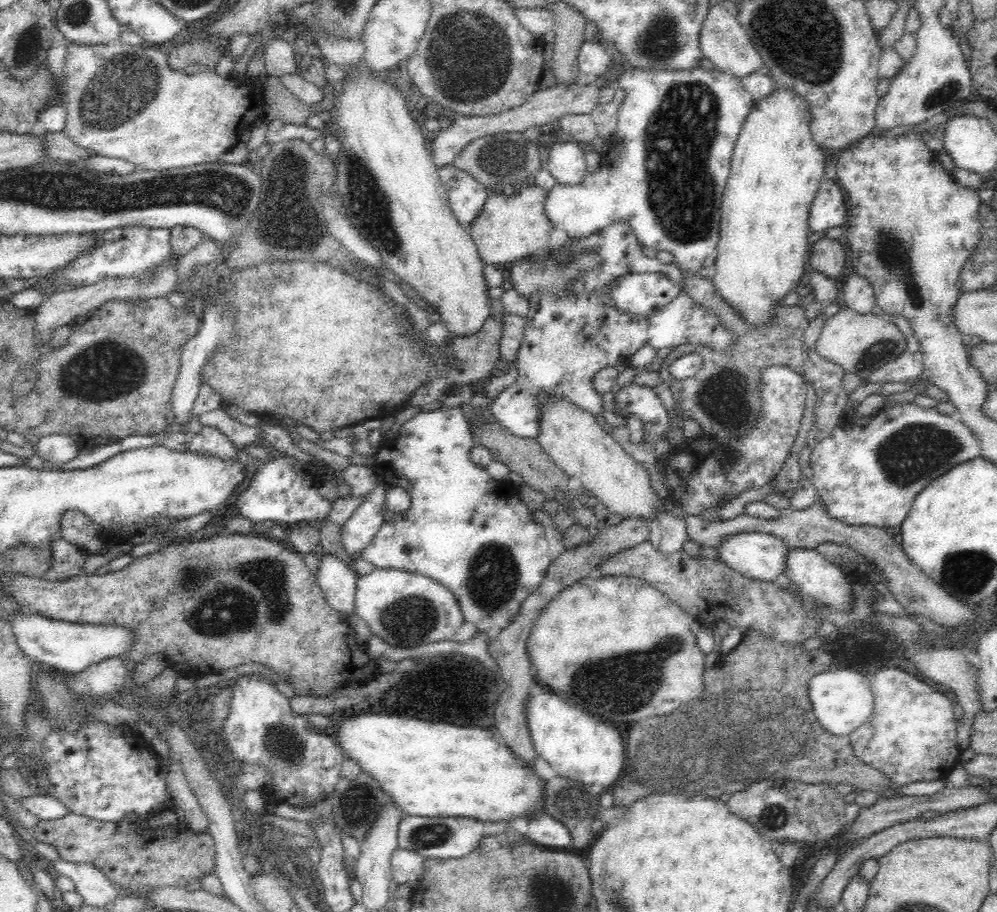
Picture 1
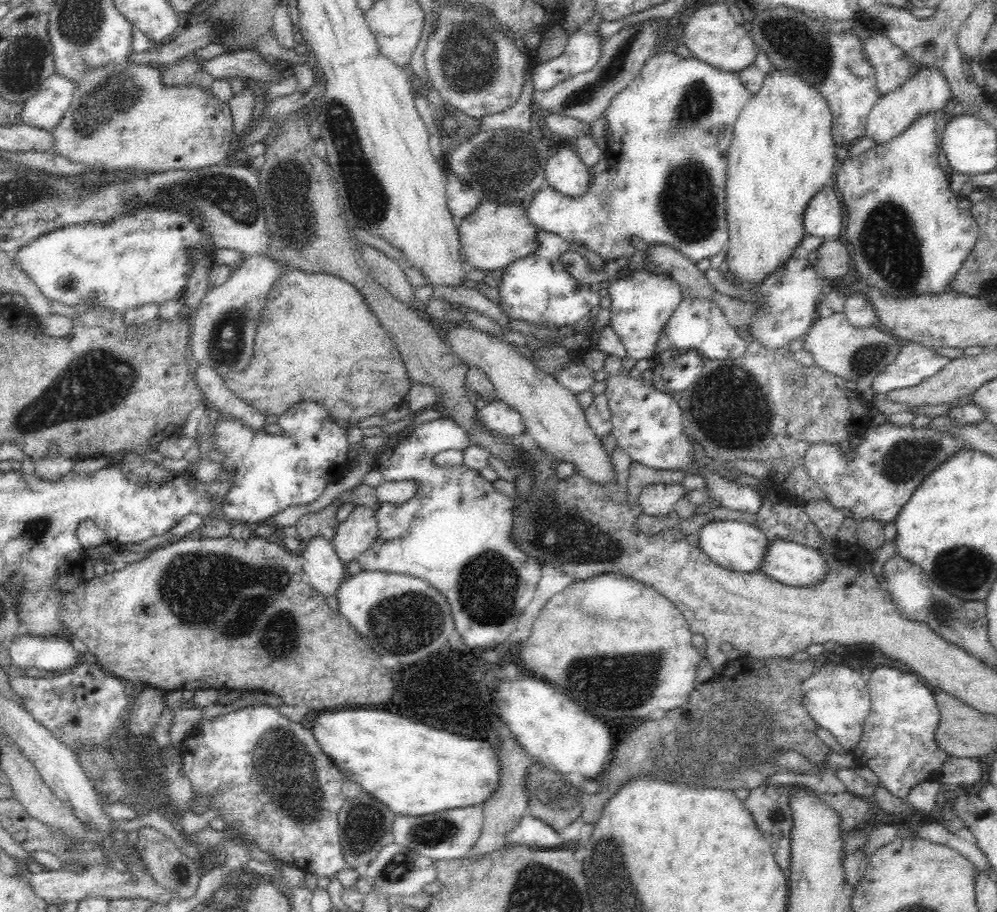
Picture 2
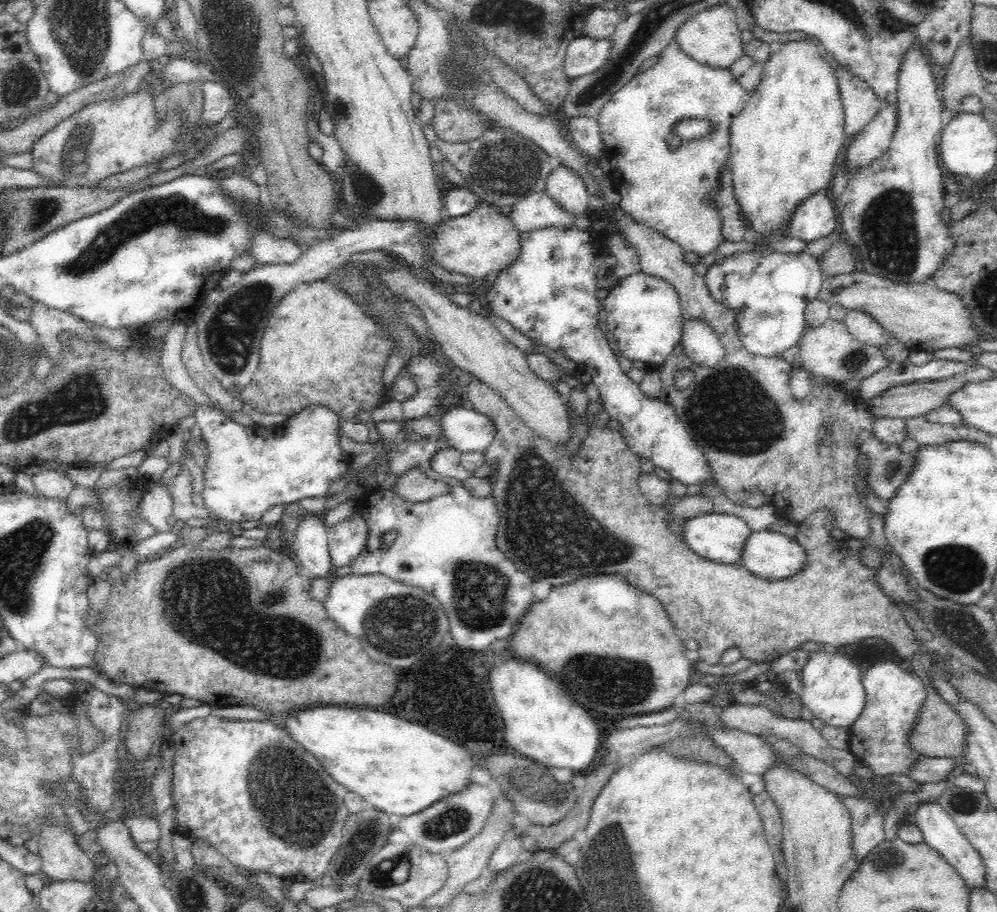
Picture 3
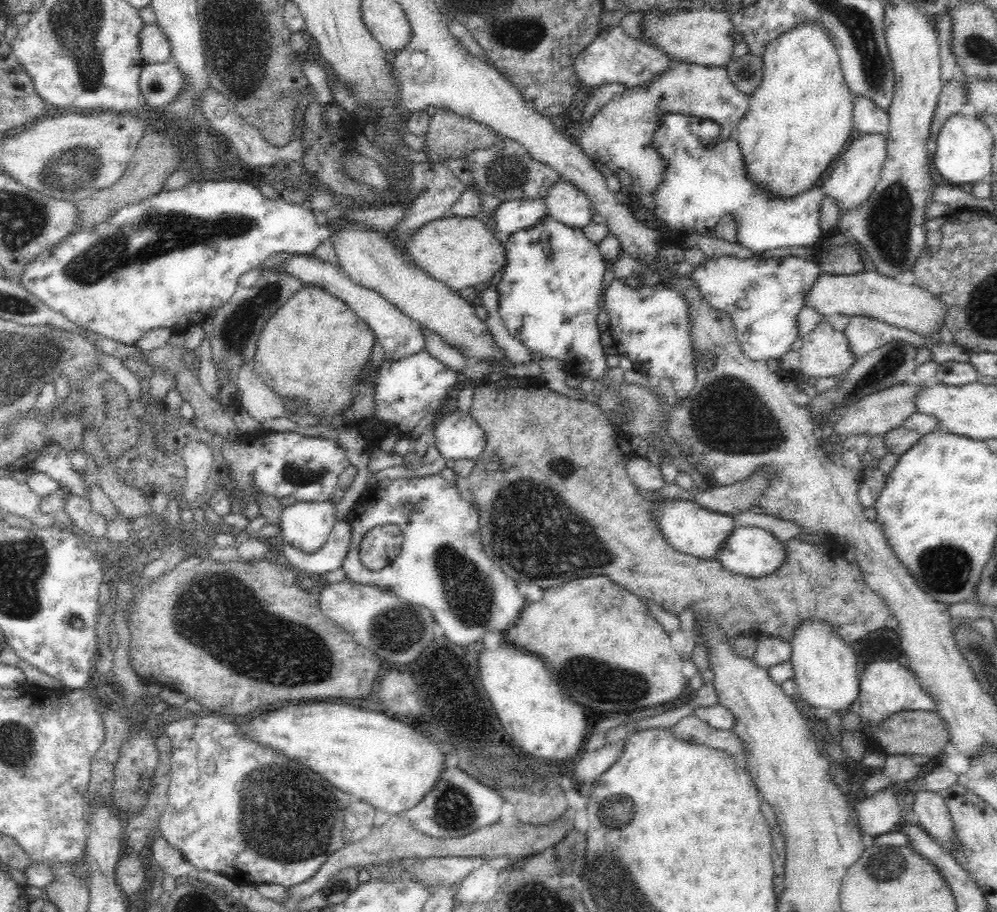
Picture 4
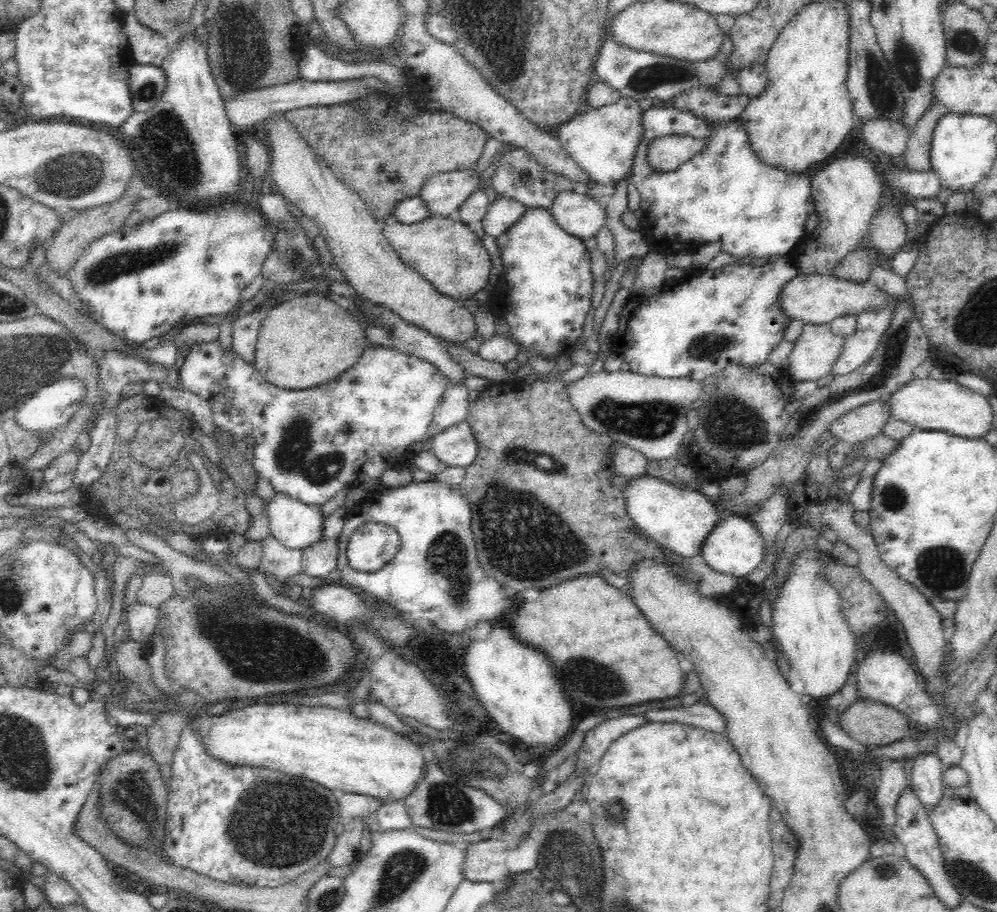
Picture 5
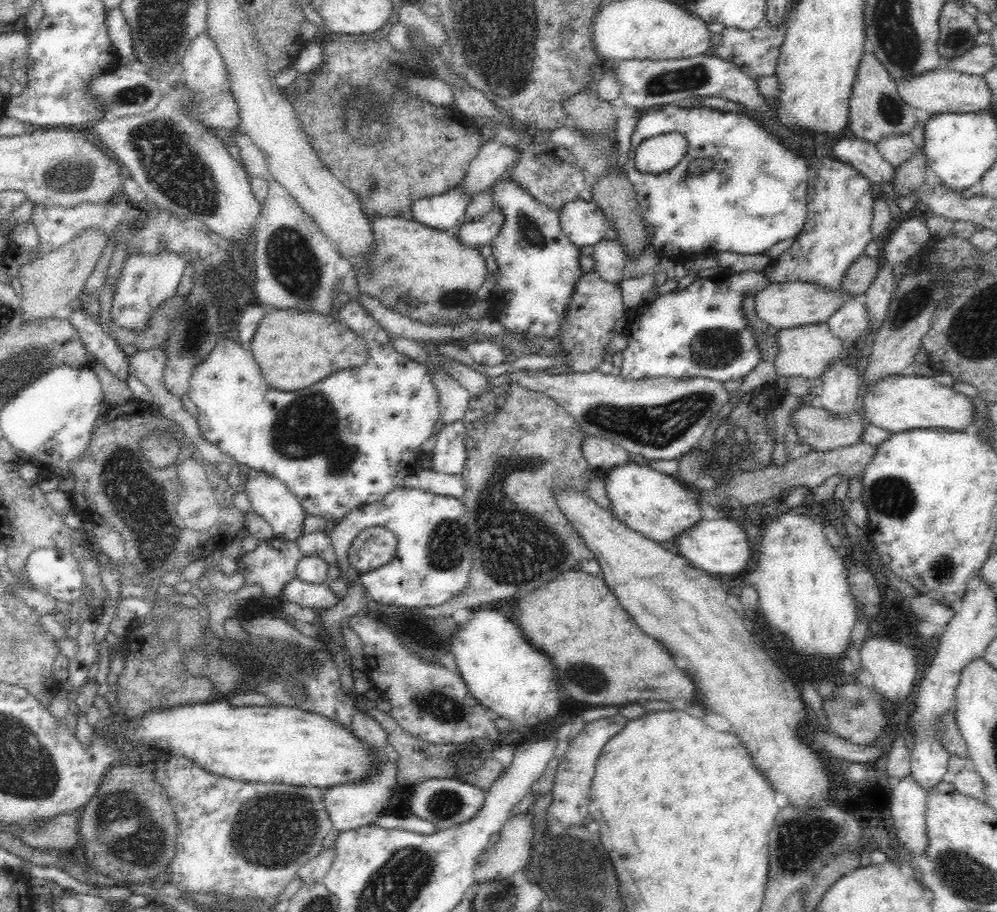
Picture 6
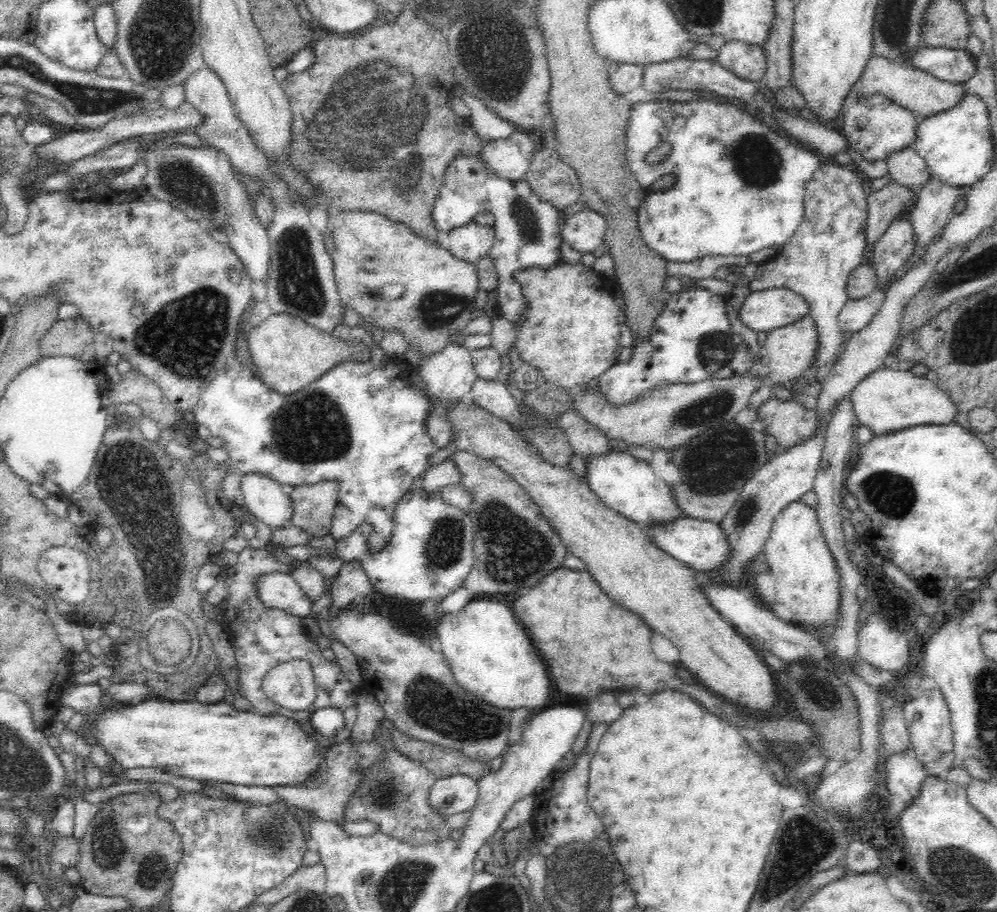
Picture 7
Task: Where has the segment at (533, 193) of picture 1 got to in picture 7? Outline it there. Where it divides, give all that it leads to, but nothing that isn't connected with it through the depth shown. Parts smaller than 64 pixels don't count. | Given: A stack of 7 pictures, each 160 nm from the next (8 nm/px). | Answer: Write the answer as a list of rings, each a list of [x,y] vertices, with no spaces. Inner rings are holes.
[[[335,210],[328,213],[326,226],[322,231],[326,253],[332,259],[334,281],[338,289],[340,304],[343,310],[354,310],[359,316],[359,322],[372,323],[375,327],[388,331],[400,331],[408,341],[411,351],[419,351],[421,361],[428,360],[436,353],[448,348],[451,338],[462,330],[476,314],[474,298],[479,288],[475,265],[452,255],[448,249],[432,240],[416,235],[404,223],[392,221],[381,214],[364,210]],[[388,284],[401,284],[403,294],[394,300],[389,300],[382,294],[382,288]]]

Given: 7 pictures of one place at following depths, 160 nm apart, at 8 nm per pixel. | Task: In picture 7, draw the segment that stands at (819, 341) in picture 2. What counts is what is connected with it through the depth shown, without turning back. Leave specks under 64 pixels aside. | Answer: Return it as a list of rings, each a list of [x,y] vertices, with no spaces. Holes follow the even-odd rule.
[[[809,315],[798,318],[792,324],[768,331],[763,349],[770,369],[768,385],[786,384],[798,379],[803,372],[808,371],[813,366],[818,348],[818,331],[816,331],[816,325]]]

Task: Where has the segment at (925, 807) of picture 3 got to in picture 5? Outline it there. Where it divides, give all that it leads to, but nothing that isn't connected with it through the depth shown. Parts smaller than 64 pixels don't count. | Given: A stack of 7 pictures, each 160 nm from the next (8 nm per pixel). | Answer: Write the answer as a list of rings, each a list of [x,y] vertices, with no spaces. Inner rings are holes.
[[[918,754],[914,758],[911,772],[911,787],[930,811],[940,800],[944,785],[942,780],[944,764],[936,754]]]

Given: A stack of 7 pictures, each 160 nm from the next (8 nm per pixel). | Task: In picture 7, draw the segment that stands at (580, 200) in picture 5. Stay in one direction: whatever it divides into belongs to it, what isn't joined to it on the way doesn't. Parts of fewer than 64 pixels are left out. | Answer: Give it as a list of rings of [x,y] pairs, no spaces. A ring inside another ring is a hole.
[[[586,207],[565,220],[561,234],[574,250],[590,254],[603,244],[606,229],[602,214]]]

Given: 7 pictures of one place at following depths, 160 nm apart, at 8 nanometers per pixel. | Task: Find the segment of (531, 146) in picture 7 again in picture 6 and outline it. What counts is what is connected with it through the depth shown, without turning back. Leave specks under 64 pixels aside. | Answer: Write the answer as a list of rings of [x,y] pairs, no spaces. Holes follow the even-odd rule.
[[[493,138],[484,141],[461,180],[461,188],[469,194],[488,190],[496,181],[509,176],[520,151],[519,146],[504,145]]]

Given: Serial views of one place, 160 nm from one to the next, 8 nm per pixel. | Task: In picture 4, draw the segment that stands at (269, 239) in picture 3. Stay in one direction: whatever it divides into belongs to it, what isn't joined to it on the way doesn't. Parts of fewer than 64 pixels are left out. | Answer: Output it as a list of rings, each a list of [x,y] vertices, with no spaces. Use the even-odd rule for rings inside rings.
[[[293,255],[279,269],[300,279],[300,282],[305,286],[317,285],[328,291],[332,296],[344,301],[356,313],[356,316],[372,329],[376,340],[382,344],[386,351],[386,359],[401,360],[426,350],[423,329],[416,321],[409,319],[380,293],[352,282],[352,279],[336,263],[323,261],[312,255]]]

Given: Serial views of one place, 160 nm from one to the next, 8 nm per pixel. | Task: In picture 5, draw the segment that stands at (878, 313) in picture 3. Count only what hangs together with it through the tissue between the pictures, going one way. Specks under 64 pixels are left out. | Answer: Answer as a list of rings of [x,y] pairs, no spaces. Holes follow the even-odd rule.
[[[796,275],[784,283],[778,294],[780,311],[791,320],[798,320],[804,324],[826,324],[837,316],[844,314],[860,314],[866,308],[878,308],[887,304],[894,310],[896,297],[886,294],[880,288],[874,286],[870,280],[863,283],[854,283],[842,280],[832,275]]]

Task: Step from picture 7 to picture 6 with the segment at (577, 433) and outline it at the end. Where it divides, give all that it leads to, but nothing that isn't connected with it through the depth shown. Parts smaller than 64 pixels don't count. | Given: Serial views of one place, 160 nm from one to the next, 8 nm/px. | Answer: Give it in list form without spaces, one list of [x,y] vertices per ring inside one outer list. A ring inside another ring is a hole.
[[[584,434],[584,440],[580,444],[580,451],[588,461],[588,466],[601,473],[606,473],[616,464],[629,462],[629,452],[622,448],[620,444],[592,434]]]

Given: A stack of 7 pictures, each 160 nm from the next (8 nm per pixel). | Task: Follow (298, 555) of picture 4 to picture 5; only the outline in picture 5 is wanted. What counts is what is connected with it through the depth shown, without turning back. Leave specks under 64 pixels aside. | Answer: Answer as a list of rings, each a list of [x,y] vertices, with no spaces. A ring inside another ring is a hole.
[[[336,539],[318,541],[303,548],[300,573],[312,578],[328,578],[334,568],[337,568],[338,547]]]

